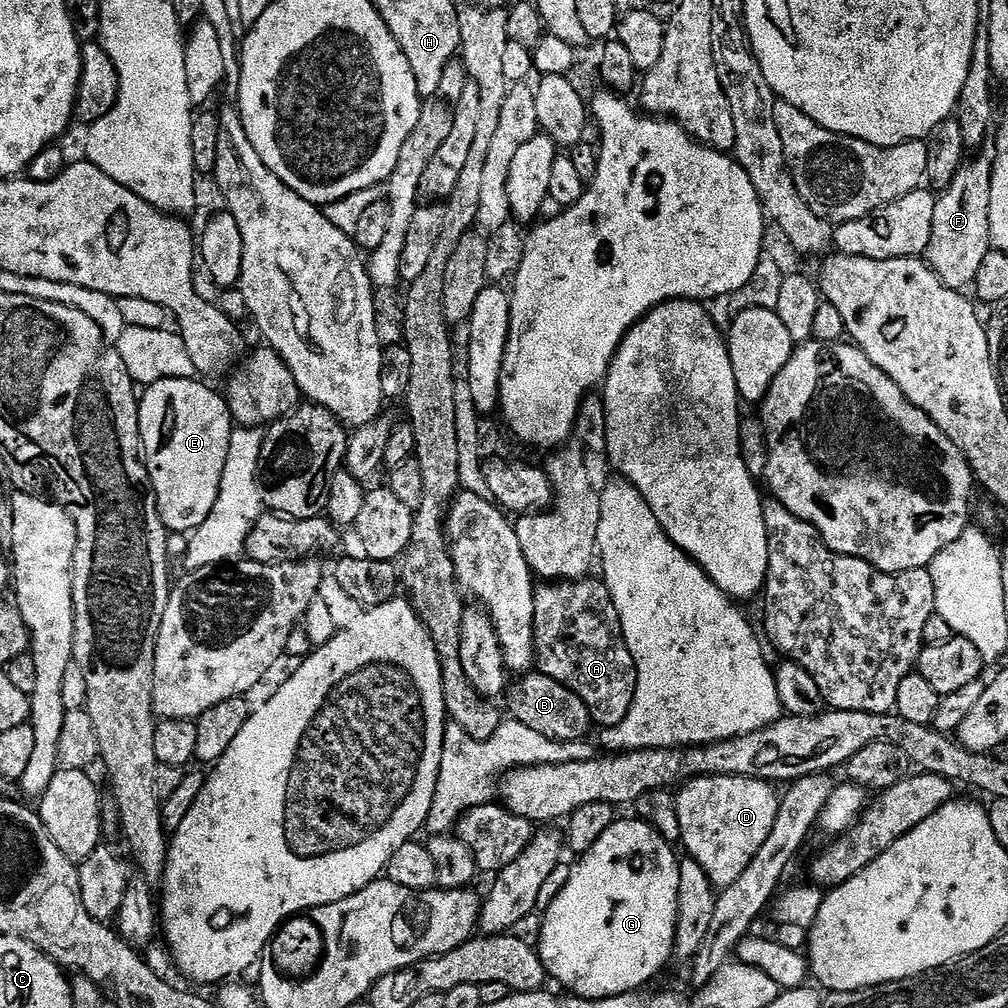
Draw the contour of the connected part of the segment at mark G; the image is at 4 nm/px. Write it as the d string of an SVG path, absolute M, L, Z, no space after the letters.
M639 818L632 820L617 819L615 823L606 830L604 834L592 846L588 852L581 855L576 860L569 881L563 886L561 892L550 903L548 909L542 912L544 925L542 926L542 938L538 945L540 960L544 963L544 971L549 977L552 976L561 984L565 993L578 996L581 1000L605 1000L607 996L627 996L635 993L643 984L648 984L667 964L668 959L672 960L674 956L673 948L675 946L675 928L678 918L678 886L679 870L681 861L676 858L676 848L668 844L654 830L652 825Z

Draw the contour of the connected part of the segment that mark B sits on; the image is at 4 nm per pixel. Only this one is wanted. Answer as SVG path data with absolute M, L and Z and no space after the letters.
M538 670L529 671L517 680L520 681L511 685L506 696L512 711L509 712L511 719L554 740L583 740L588 736L588 728L593 727L592 715L586 710L586 702L582 702L574 690L562 686L562 682L554 682L554 678L544 676Z

